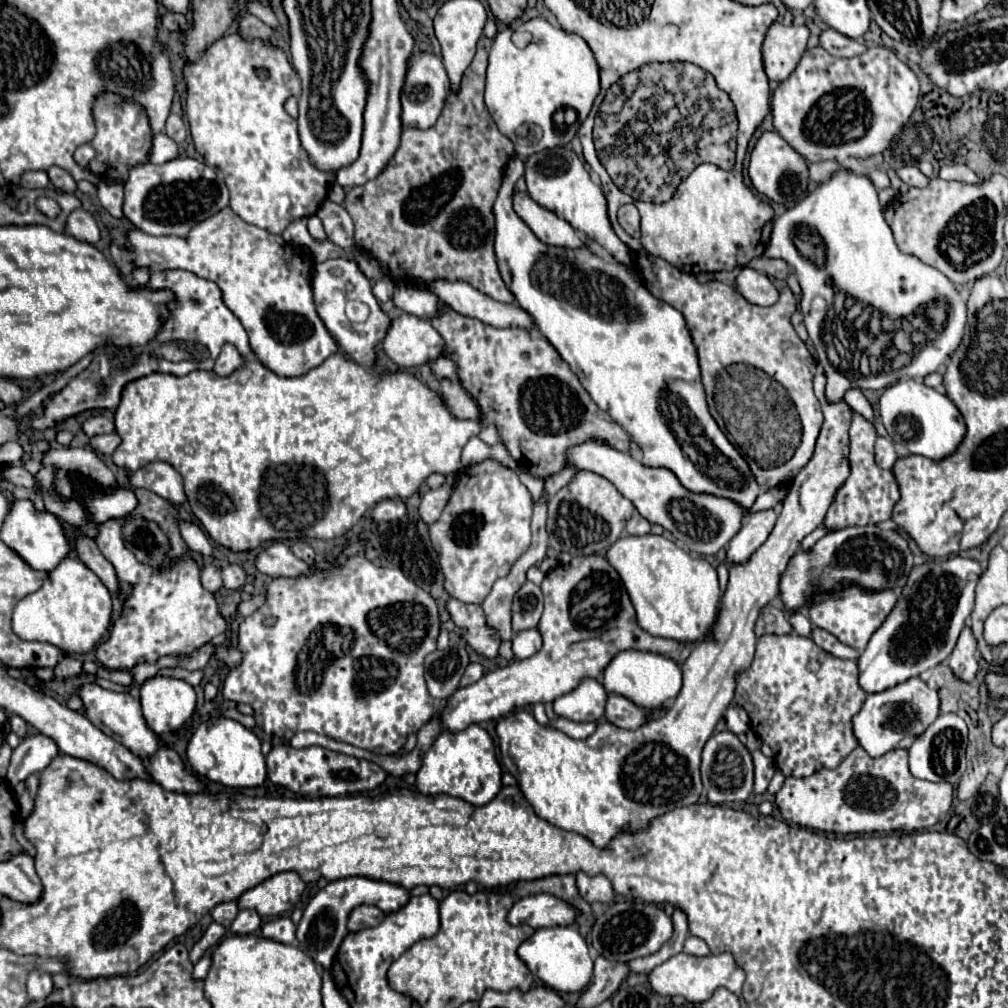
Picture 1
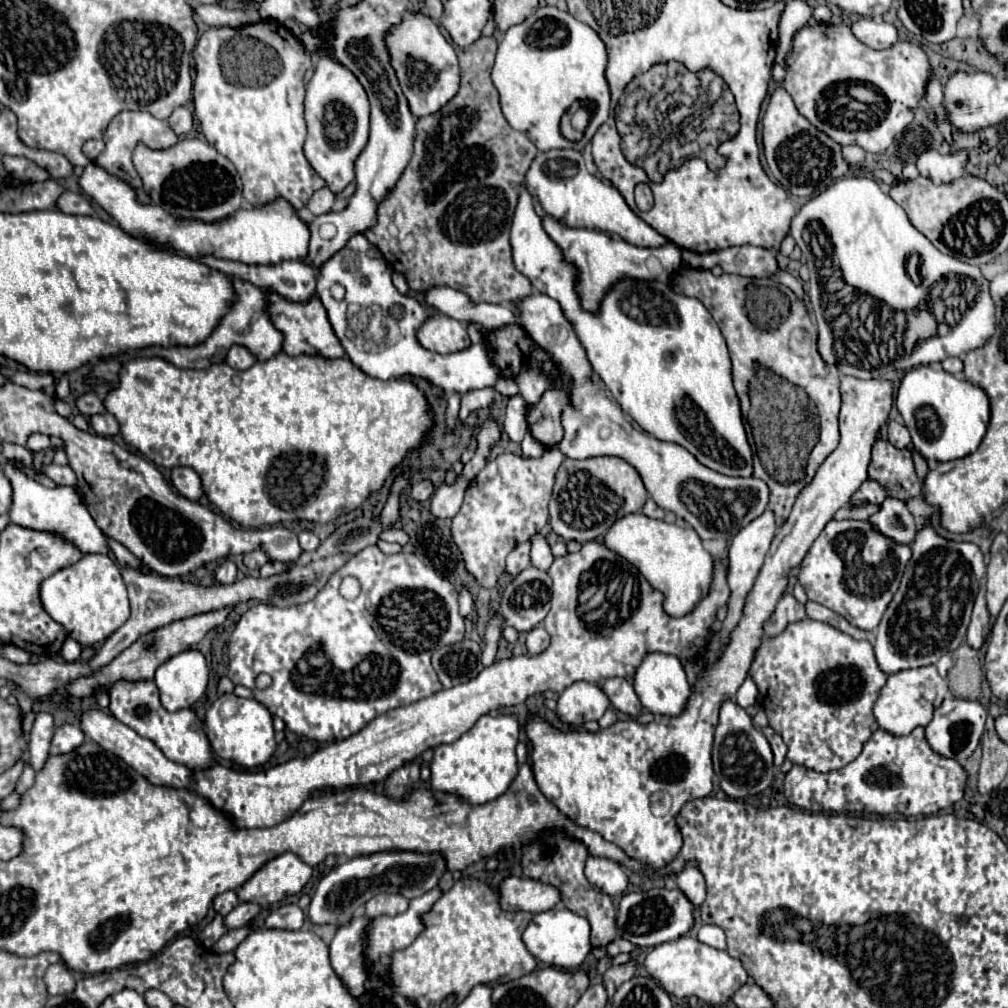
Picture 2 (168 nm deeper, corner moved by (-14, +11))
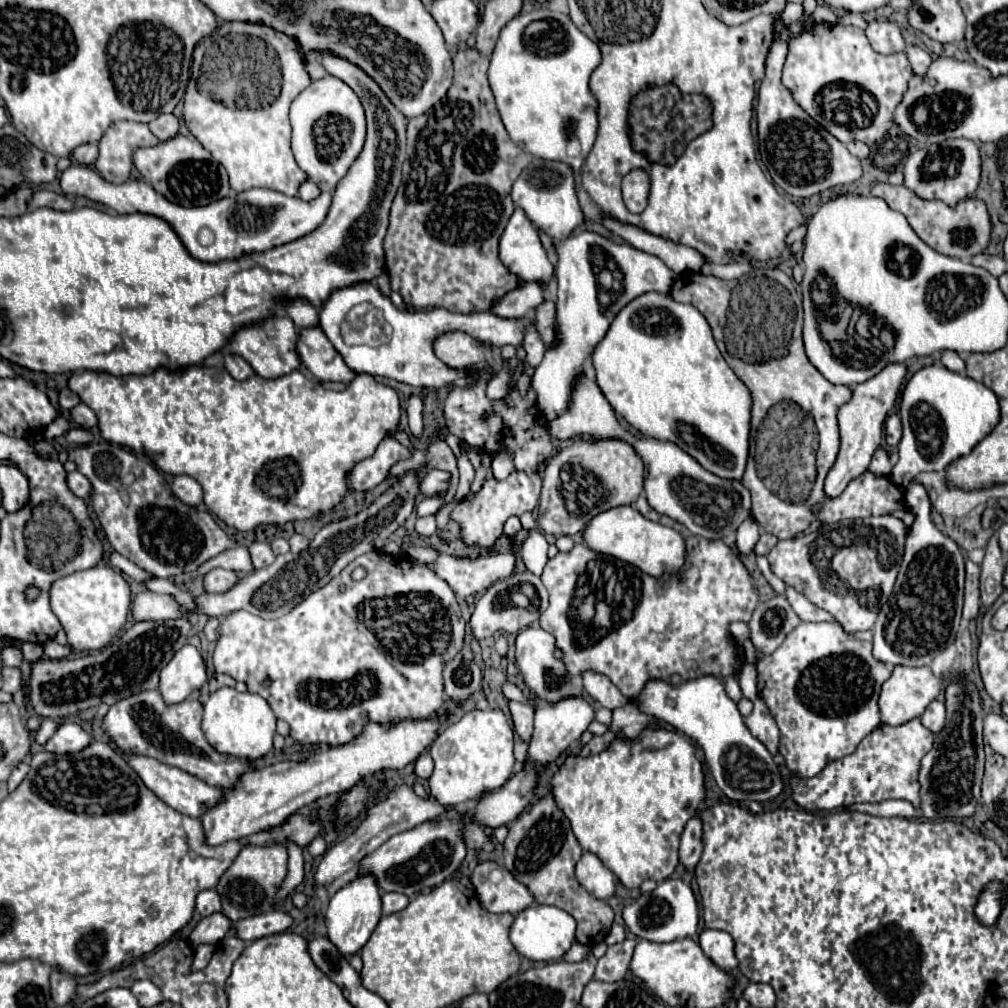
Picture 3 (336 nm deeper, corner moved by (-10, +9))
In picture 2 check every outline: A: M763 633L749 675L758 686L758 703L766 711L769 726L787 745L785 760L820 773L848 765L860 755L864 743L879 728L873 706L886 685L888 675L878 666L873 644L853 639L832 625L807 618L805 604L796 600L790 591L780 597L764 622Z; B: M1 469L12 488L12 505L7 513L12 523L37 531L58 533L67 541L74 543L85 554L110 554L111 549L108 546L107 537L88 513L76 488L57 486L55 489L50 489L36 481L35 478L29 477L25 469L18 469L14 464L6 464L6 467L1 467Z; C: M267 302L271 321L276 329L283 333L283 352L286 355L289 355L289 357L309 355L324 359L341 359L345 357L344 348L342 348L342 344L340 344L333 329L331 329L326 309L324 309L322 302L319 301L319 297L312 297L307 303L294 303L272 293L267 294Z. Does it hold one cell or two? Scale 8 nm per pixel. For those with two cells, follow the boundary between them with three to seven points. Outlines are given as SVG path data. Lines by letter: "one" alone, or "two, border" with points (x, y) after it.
A: two, border (806, 618), (788, 624), (774, 636), (764, 636)
B: one
C: one

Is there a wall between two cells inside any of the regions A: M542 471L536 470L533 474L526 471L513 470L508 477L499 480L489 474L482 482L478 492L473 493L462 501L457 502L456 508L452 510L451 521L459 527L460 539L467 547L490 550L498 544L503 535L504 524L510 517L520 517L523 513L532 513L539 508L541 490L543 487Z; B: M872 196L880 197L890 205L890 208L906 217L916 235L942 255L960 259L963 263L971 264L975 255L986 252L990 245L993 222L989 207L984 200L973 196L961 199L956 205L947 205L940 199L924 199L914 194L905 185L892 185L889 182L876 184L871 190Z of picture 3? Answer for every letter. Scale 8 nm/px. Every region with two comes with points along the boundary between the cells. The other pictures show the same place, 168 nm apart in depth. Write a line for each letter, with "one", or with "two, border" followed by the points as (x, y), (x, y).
A: one
B: one

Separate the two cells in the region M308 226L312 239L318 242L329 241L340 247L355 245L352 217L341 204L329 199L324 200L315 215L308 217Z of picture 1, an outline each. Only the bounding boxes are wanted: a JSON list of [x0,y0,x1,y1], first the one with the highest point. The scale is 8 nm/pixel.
[[315,199,355,247],[308,215,327,242]]

